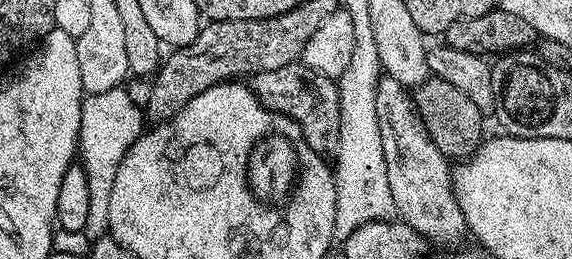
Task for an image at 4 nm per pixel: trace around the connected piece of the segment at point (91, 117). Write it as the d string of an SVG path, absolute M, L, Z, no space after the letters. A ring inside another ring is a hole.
M123 86L111 91L87 94L81 105L81 127L78 132L78 157L85 174L88 175L88 221L84 227L85 236L95 241L109 232L108 208L109 196L112 195L116 174L123 157L132 143L144 131L144 113L136 105L131 95Z

